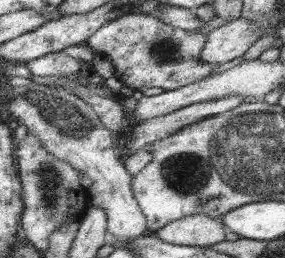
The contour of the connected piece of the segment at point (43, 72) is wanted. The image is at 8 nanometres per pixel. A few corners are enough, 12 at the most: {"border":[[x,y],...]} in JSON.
{"border":[[52,52],[26,63],[35,76],[77,76],[81,62]]}

